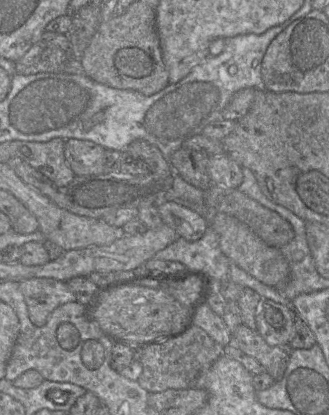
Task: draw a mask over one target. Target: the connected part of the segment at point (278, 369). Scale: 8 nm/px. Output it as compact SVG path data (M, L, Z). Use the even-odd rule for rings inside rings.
M244 324L233 333L233 344L255 358L275 381L282 379L292 351L289 345L270 346L257 330Z

